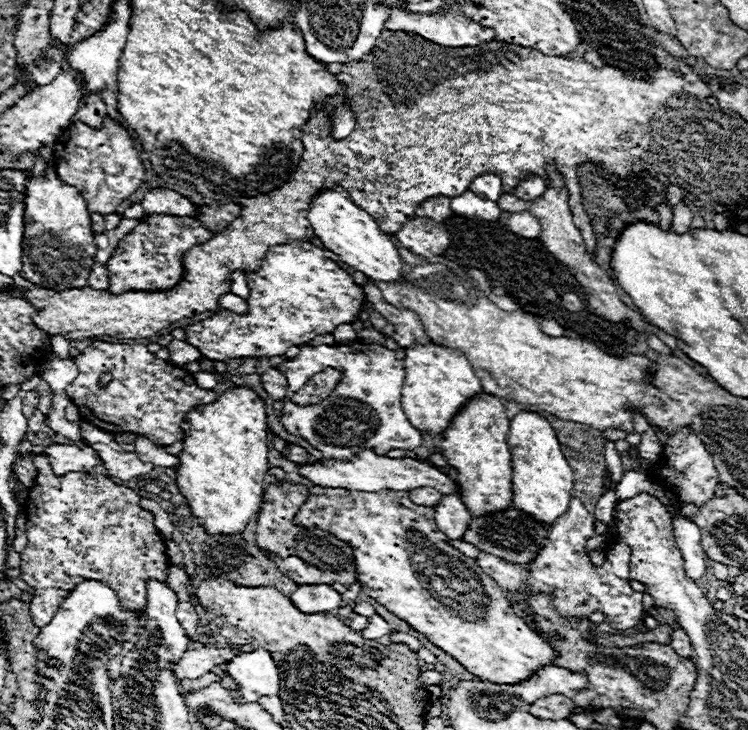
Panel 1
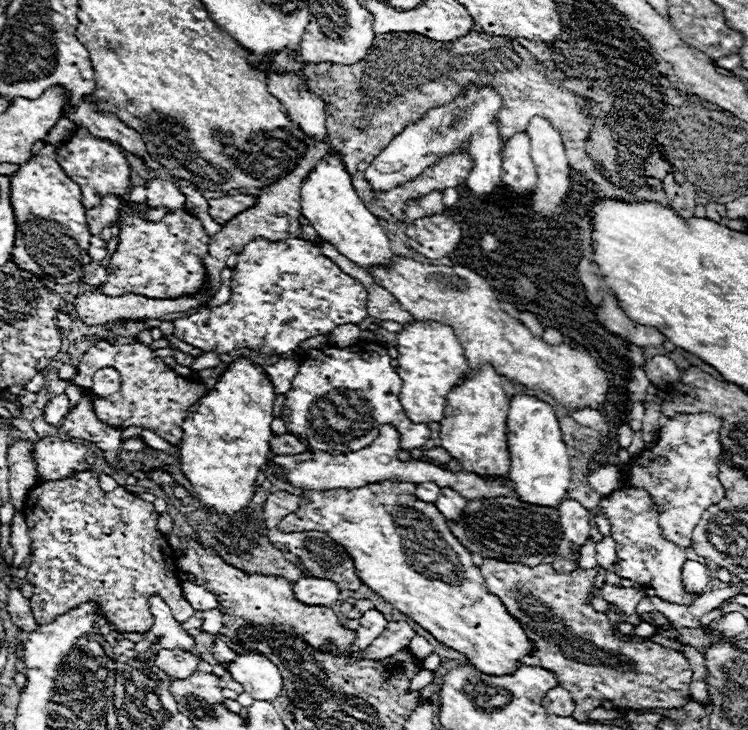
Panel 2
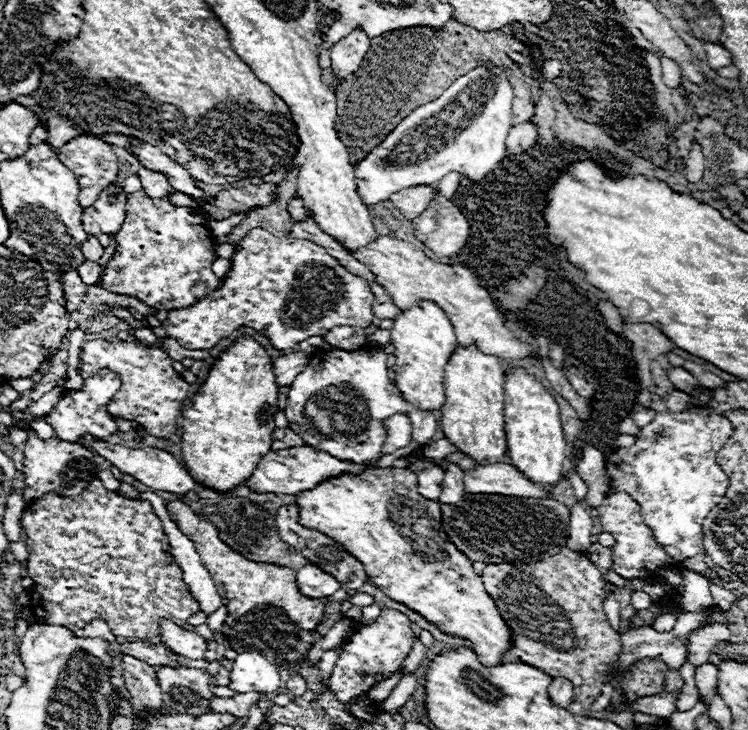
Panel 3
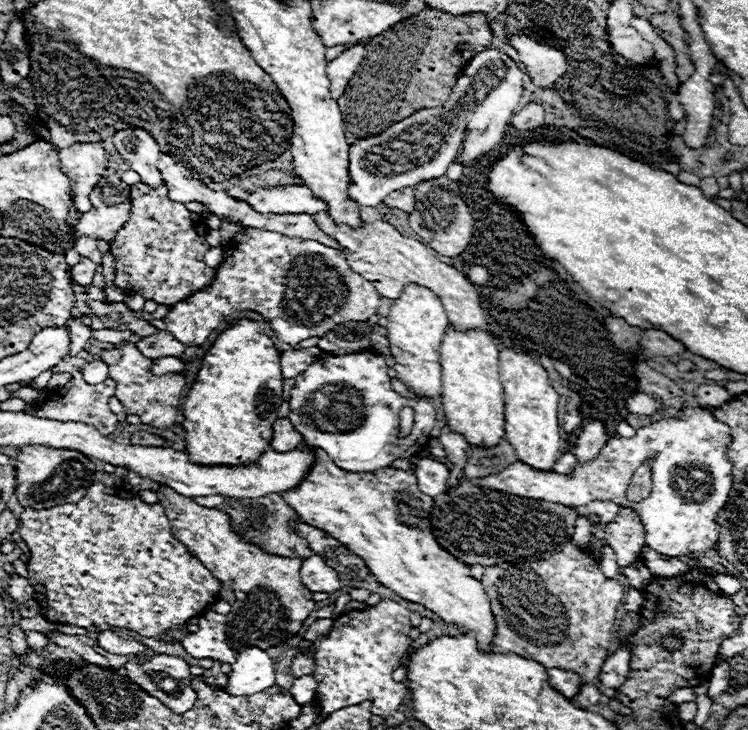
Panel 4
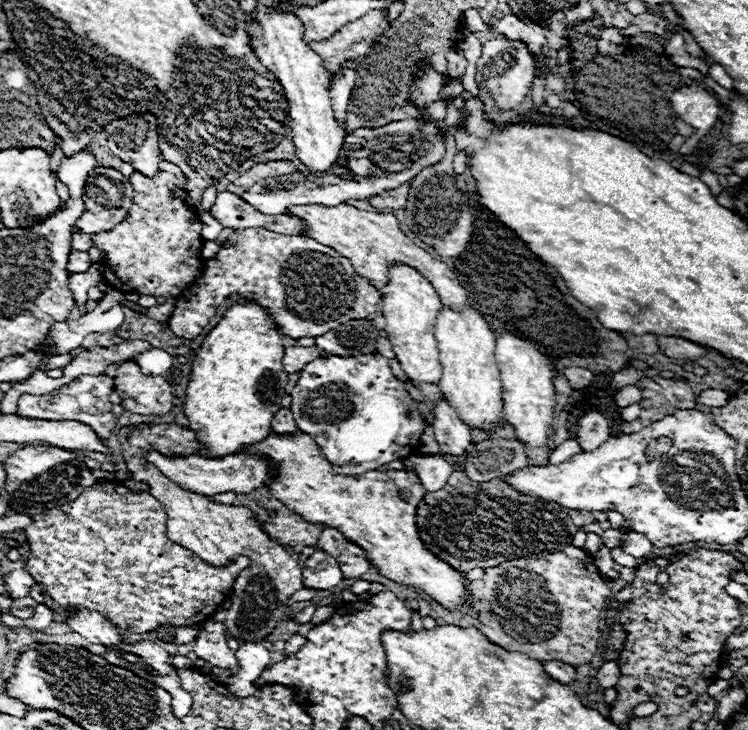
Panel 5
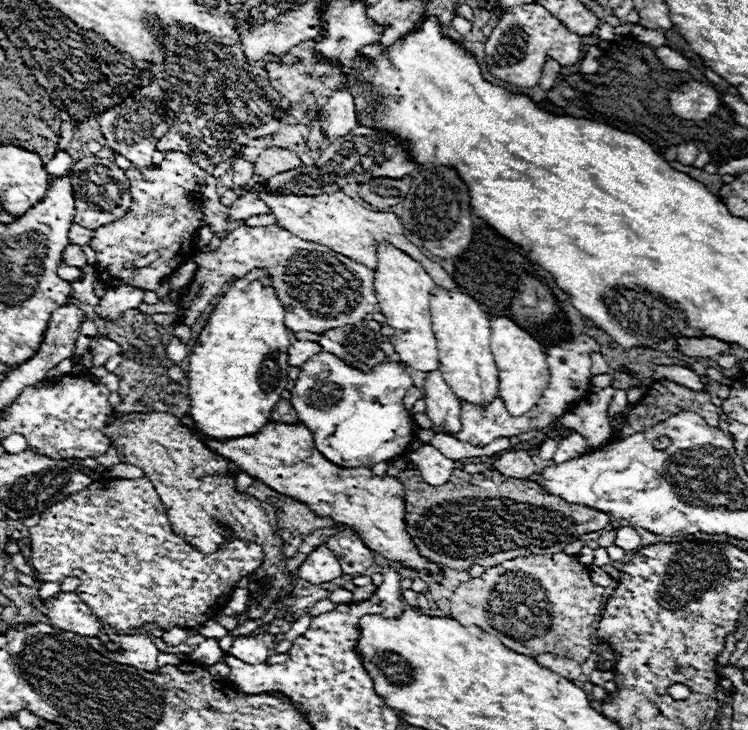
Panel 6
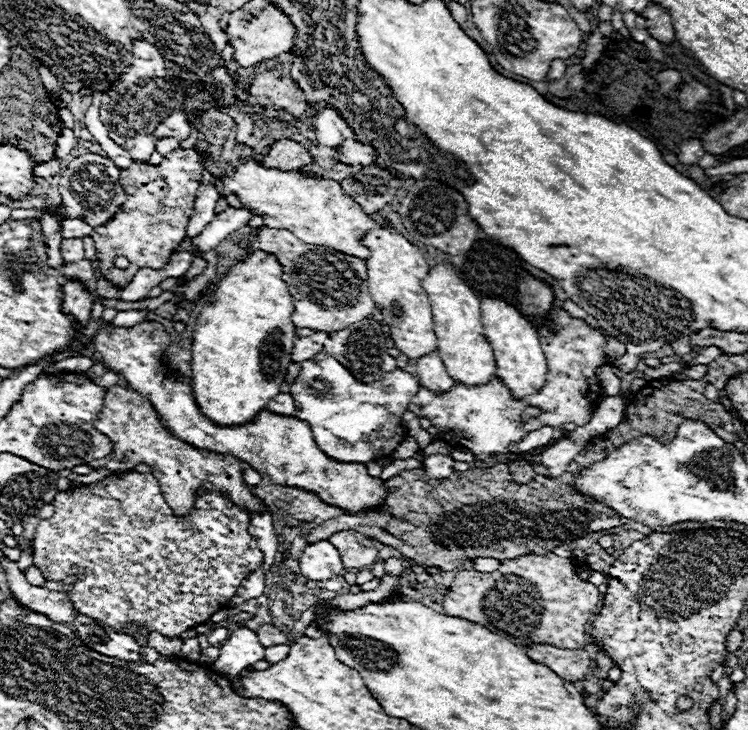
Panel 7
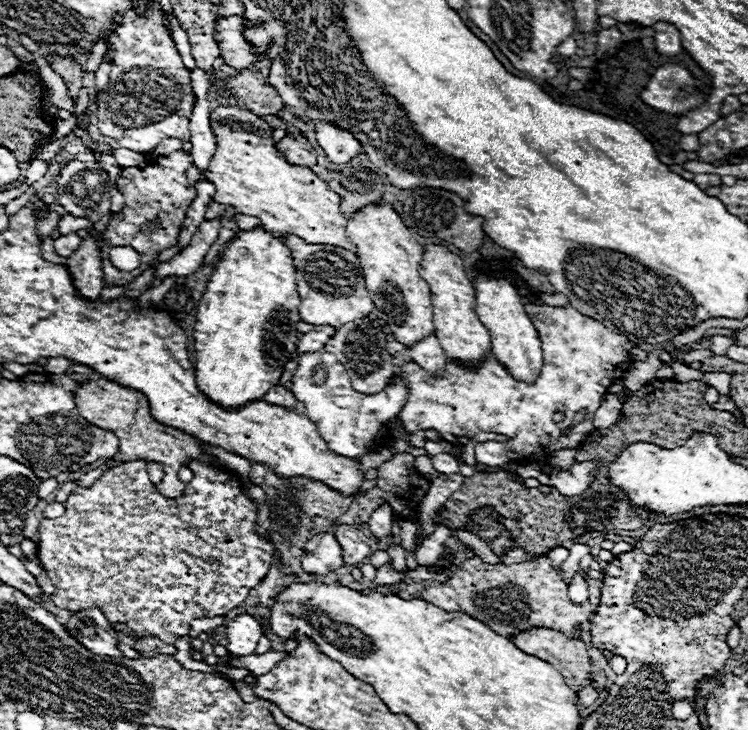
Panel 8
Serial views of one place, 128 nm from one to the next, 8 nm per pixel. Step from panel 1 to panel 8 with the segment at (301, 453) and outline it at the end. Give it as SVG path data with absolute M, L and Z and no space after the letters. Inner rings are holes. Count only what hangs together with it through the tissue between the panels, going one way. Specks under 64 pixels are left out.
M274 386L274 388L268 392L268 396L264 396L264 400L270 402L270 404L284 406L284 408L288 408L288 410L294 410L294 406L296 406L294 394L292 394L288 388L284 388L284 386Z

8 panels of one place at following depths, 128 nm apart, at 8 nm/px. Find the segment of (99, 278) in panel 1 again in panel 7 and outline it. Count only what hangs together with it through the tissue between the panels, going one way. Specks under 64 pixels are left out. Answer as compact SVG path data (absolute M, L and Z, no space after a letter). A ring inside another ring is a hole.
M64 238L60 246L60 254L66 262L80 262L84 260L84 246L80 238Z

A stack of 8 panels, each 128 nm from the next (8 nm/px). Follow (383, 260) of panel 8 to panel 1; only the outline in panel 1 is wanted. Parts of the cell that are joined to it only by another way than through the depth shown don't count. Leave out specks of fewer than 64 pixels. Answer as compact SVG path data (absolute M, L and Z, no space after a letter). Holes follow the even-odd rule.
M430 342L424 346L408 346L404 352L406 352L406 356L404 356L404 372L406 372L404 374L404 414L408 414L408 420L420 432L442 434L446 430L446 426L450 424L452 416L460 410L460 406L464 406L466 400L470 400L474 394L482 392L480 380L460 350Z

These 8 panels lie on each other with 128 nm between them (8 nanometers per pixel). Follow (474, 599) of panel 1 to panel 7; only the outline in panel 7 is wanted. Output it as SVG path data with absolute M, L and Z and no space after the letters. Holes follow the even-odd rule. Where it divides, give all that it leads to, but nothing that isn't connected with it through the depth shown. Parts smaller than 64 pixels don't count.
M142 322L132 328L102 324L102 328L86 344L94 344L96 348L92 360L108 366L108 370L116 374L122 374L132 390L148 398L148 402L160 414L160 422L164 422L164 426L180 440L202 450L232 454L238 460L248 462L260 474L268 476L274 484L312 490L320 494L326 504L338 506L348 514L360 512L364 508L378 508L384 502L384 482L380 478L372 478L366 472L366 466L328 458L316 446L312 428L304 420L274 414L270 410L262 410L260 416L248 422L248 426L216 426L210 422L210 418L204 418L194 400L192 386L182 382L178 376L168 374L162 354L170 344L170 334L160 322Z

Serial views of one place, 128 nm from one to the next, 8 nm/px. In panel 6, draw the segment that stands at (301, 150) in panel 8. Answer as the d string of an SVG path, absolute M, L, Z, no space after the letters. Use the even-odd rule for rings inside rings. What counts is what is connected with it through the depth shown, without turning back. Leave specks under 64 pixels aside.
M270 146L256 158L252 182L264 182L272 178L272 174L280 174L280 170L294 170L296 166L302 166L302 160L296 152Z

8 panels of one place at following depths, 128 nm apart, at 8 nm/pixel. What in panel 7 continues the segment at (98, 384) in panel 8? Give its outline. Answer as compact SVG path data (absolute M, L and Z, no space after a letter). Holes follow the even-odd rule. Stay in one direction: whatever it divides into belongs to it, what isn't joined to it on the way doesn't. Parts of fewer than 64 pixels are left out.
M124 386L108 388L104 408L94 420L94 426L114 442L114 450L110 454L110 462L106 464L106 468L110 468L112 472L124 472L136 464L148 464L152 468L152 474L160 482L164 500L168 502L168 506L172 506L174 514L188 514L194 508L194 494L198 486L222 492L236 506L242 506L250 512L264 510L260 500L244 484L240 462L234 456L200 450L188 442L182 442L160 424L160 418L152 404L142 394L130 388Z

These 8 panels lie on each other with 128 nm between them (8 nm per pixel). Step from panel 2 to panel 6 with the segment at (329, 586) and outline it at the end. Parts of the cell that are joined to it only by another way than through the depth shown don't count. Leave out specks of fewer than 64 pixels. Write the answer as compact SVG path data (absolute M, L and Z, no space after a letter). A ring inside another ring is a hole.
M322 544L316 550L312 550L312 554L308 554L308 558L302 562L302 566L298 568L298 576L308 580L310 584L324 584L340 578L342 568L332 550L328 550L326 544Z

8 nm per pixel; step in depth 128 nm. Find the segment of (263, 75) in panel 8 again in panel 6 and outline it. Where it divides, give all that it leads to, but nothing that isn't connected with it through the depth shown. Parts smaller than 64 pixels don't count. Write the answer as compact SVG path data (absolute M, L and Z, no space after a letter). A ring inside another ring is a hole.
M306 40L298 46L294 46L280 62L270 62L266 64L266 72L268 72L268 82L270 86L280 94L280 106L284 110L284 120L288 124L310 124L314 120L314 116L318 114L318 110L322 110L328 94L332 94L338 84L338 76L340 76L340 84L344 82L344 76L338 74L338 68L328 66L324 60L316 58L312 54L314 48L314 40ZM298 58L296 64L292 64L292 60Z

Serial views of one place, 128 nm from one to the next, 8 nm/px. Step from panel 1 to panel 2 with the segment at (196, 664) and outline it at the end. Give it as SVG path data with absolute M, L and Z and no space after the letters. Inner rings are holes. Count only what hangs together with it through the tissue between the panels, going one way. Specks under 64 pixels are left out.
M160 650L154 658L160 670L164 670L170 678L178 678L178 680L184 680L190 674L194 674L198 660L200 660L198 656L184 650Z

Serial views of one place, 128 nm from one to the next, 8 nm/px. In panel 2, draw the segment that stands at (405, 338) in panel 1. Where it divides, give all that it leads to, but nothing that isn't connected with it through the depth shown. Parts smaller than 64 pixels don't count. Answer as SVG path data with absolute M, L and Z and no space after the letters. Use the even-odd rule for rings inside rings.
M320 238L320 250L328 258L332 258L332 262L336 262L346 274L352 274L352 278L356 278L358 282L364 282L364 288L368 290L368 316L372 316L376 320L394 320L398 324L410 324L414 320L406 310L400 308L400 304L388 290L384 290L382 286L378 286L374 282L374 278L364 268L356 266L348 258L344 258L334 246L330 246L322 238Z

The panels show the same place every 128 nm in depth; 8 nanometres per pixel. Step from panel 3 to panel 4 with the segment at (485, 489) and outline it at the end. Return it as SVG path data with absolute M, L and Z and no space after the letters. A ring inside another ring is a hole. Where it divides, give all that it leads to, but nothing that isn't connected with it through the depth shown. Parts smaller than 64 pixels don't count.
M684 408L676 418L664 418L636 430L632 438L610 438L592 462L576 462L576 470L570 474L558 474L554 470L544 472L524 462L516 462L504 472L472 482L506 494L556 502L568 508L588 506L592 500L610 500L628 506L644 522L646 544L650 548L666 556L690 556L716 548L720 538L716 518L718 512L724 510L732 490L732 464L726 456L730 444L730 428L724 422L718 422L710 410ZM646 458L654 458L652 492L642 502L630 502L626 500L626 488L632 474Z

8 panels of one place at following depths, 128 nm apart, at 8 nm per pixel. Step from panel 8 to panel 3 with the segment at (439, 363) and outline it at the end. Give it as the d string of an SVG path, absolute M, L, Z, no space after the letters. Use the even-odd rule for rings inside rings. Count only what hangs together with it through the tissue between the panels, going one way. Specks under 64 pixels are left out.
M448 464L446 468L446 478L442 482L442 496L438 502L444 504L456 504L464 496L464 470L458 464Z

